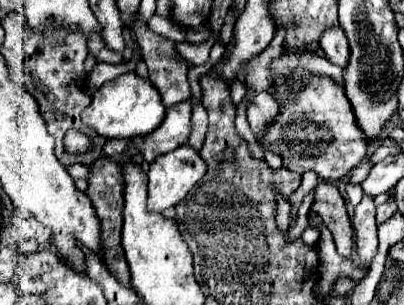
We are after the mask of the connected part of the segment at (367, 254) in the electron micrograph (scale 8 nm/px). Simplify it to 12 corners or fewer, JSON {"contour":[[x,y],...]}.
{"contour":[[364,195],[352,225],[360,267],[378,251],[376,205]]}

